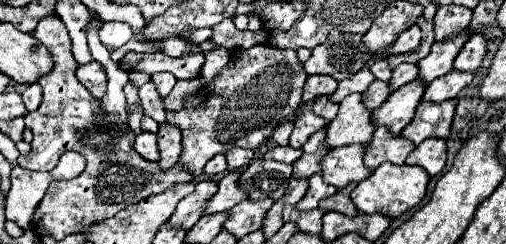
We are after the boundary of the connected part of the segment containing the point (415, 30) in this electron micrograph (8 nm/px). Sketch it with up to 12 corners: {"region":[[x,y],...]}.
{"region":[[419,26],[405,30],[381,56],[405,54],[419,46]]}

